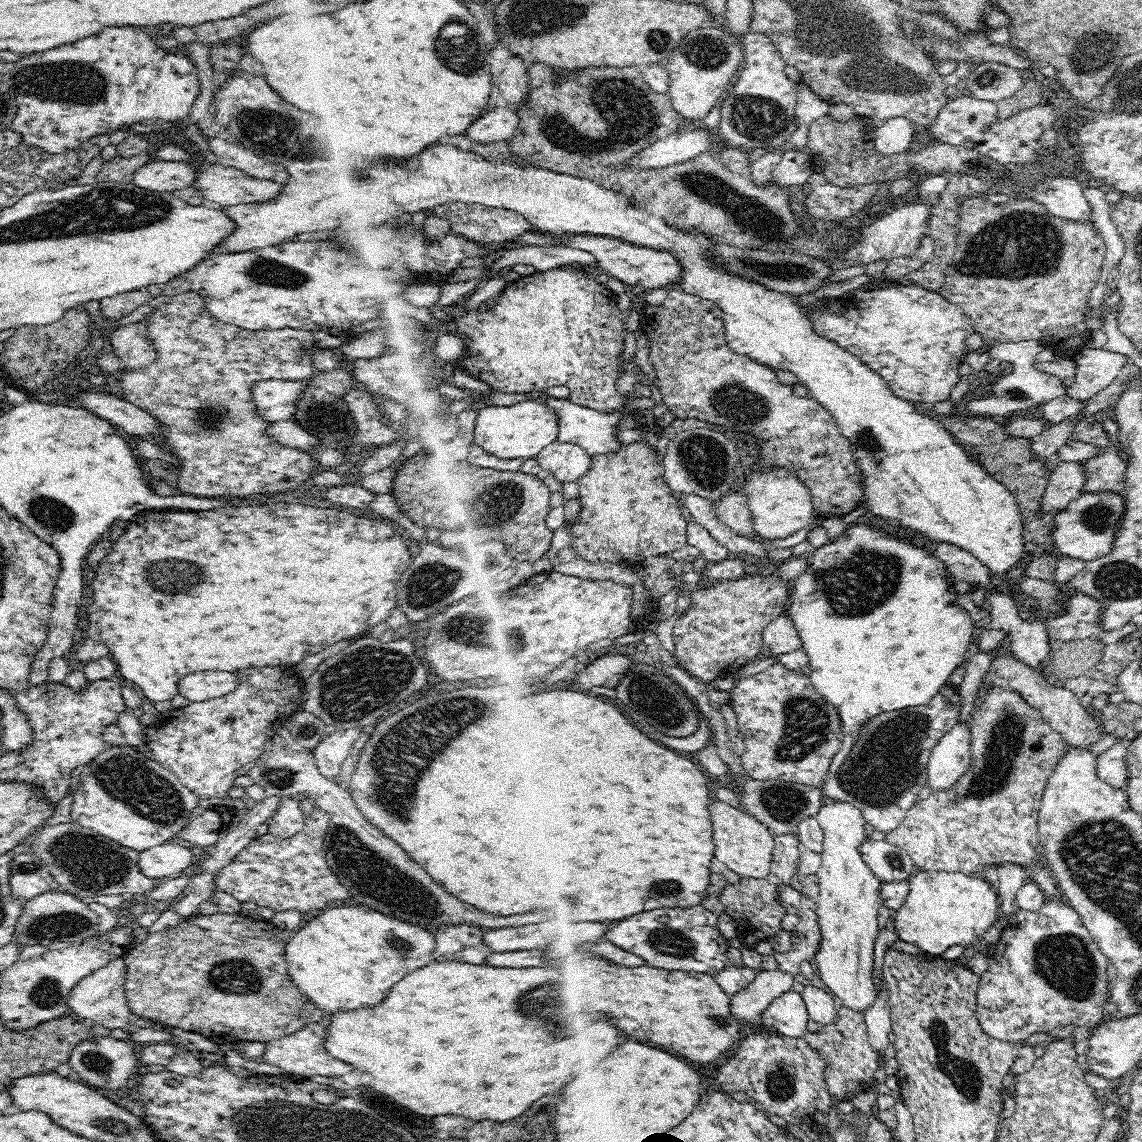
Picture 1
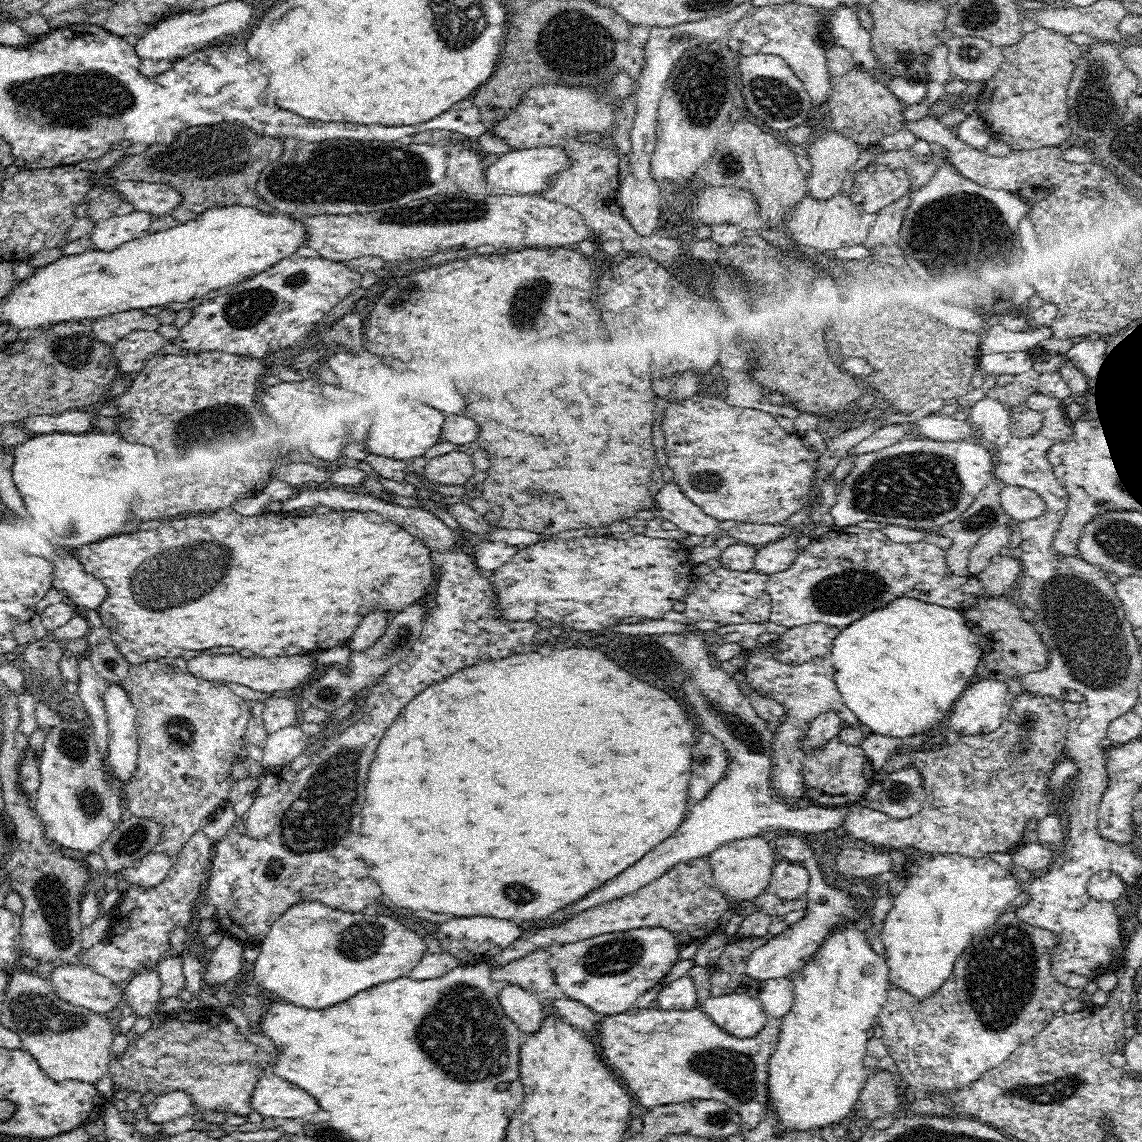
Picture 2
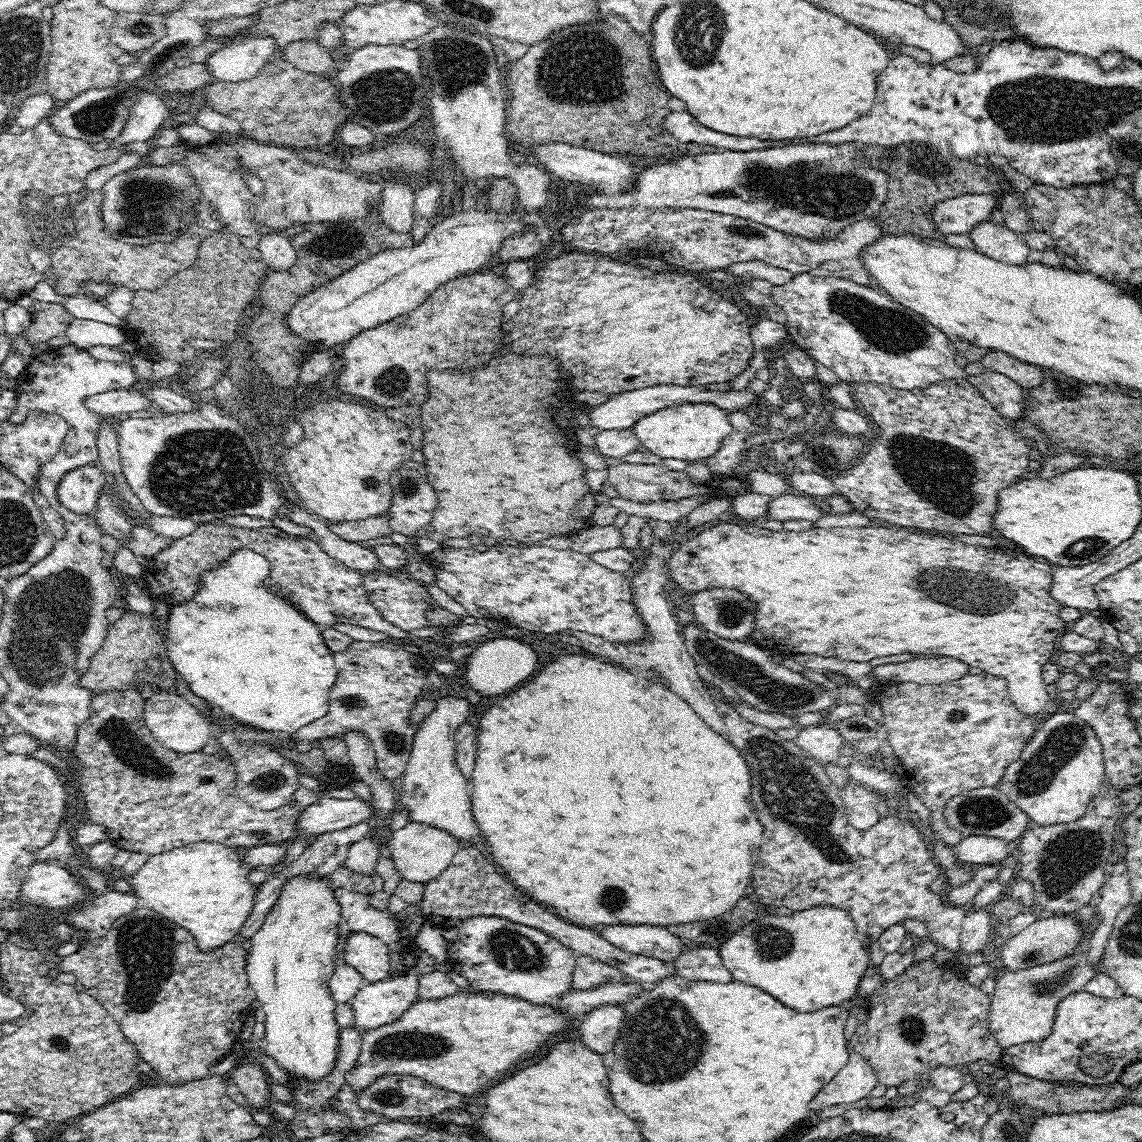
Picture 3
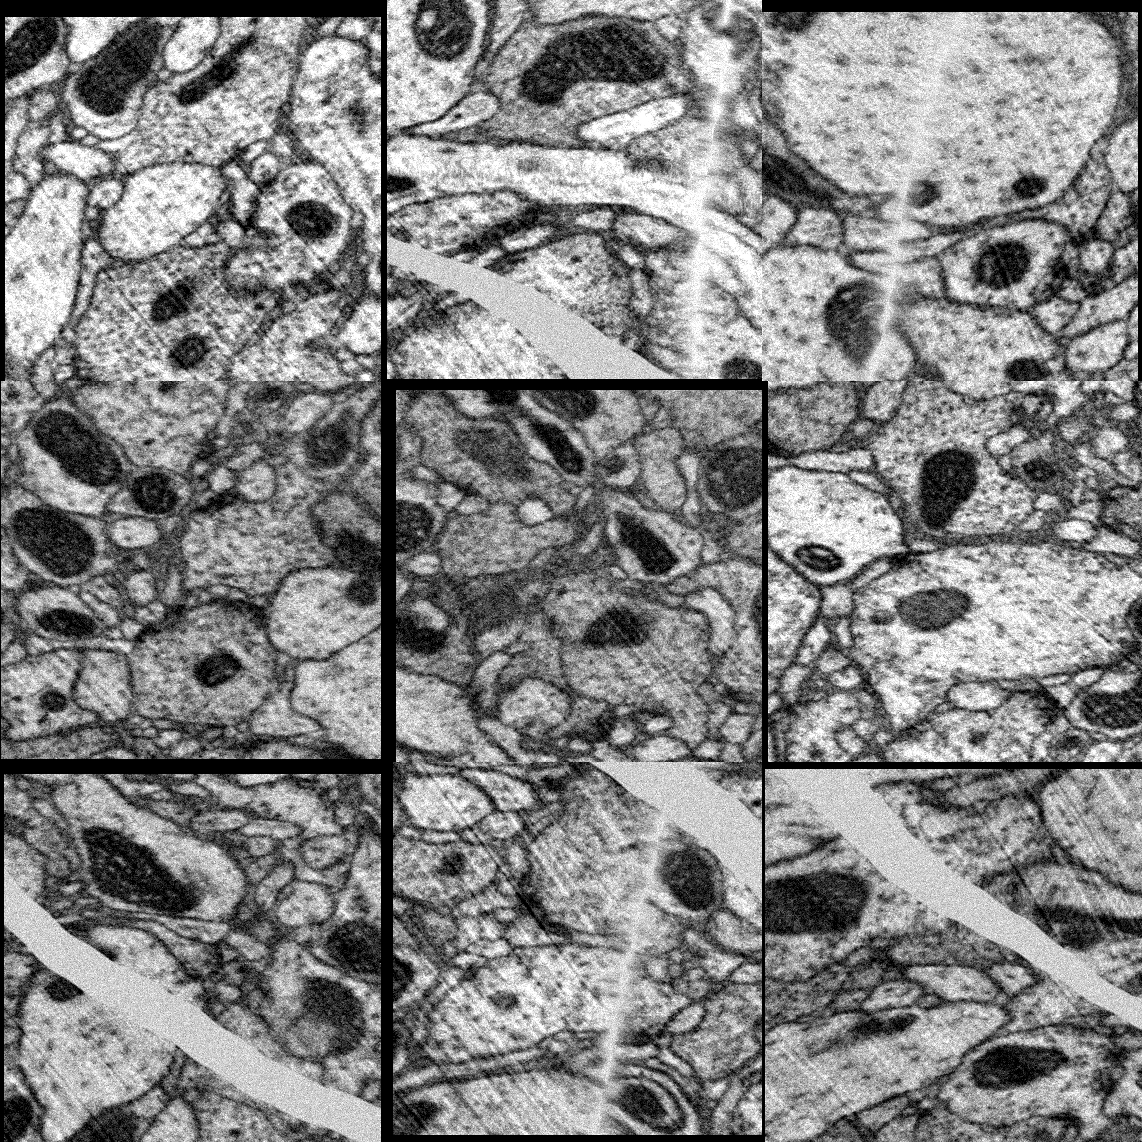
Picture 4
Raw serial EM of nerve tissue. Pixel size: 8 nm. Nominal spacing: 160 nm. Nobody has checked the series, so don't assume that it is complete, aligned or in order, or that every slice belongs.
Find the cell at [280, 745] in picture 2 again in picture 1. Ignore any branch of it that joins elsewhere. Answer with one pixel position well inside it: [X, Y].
[329, 753]

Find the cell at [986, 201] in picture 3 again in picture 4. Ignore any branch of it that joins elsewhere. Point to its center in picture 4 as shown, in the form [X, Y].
[957, 984]

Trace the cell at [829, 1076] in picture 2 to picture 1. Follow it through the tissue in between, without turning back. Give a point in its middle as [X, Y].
[845, 920]

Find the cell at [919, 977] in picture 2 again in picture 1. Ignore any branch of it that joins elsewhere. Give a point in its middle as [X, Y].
[938, 909]

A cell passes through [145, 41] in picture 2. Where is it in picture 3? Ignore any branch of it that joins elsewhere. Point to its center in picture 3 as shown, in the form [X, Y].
[903, 23]

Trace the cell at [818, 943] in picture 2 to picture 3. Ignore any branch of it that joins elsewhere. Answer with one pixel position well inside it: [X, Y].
[362, 949]

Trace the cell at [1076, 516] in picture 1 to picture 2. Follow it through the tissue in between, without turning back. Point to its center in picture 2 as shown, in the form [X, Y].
[1020, 504]

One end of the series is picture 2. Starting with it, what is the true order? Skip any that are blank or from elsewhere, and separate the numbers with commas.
2, 3, 4, 1

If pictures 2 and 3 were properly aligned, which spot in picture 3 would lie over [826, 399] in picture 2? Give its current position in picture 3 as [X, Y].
[255, 379]

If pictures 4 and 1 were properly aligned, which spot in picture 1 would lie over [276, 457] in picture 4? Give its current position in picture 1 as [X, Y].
[307, 788]

